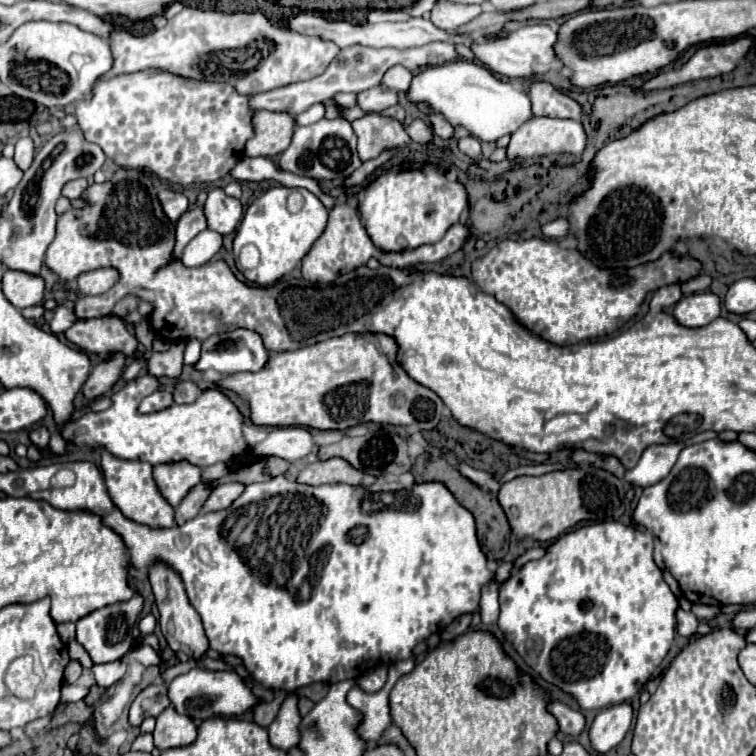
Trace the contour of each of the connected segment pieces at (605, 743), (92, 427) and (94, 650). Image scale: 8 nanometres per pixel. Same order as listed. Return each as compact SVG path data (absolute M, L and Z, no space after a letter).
M628 702L600 710L588 730L588 736L590 736L596 752L604 754L610 748L614 748L616 744L620 744L620 740L630 730L632 716L634 716L634 712Z
M154 376L134 378L112 396L112 406L108 410L88 412L78 420L68 422L62 430L64 440L86 446L106 446L118 458L144 460L152 466L188 460L200 468L206 468L216 462L226 462L248 448L242 434L244 416L222 390L206 388L192 404L172 404L168 410L140 414L138 404L156 388L158 380Z
M134 596L128 602L118 602L106 608L100 608L76 622L76 640L90 654L94 664L106 664L120 660L134 644L134 626L138 624L142 610L142 598Z

